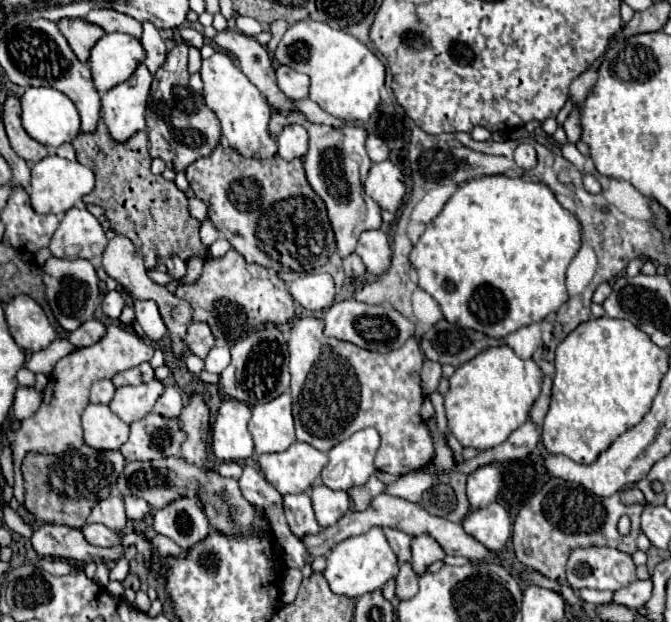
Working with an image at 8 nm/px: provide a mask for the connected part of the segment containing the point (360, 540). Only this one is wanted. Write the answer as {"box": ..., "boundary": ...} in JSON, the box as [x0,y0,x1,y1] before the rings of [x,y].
{"box":[322,526,398,598],"boundary":[[[372,526],[368,532],[346,538],[344,542],[336,544],[326,556],[326,570],[322,574],[328,580],[330,590],[334,594],[358,598],[362,594],[382,588],[390,578],[398,576],[398,560],[396,560],[392,548],[388,546],[382,528]]]}

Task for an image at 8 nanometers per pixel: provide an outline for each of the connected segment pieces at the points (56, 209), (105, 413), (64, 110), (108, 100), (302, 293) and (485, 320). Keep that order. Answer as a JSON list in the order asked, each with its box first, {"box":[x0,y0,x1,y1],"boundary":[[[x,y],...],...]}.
[{"box":[30,154,94,216],"boundary":[[[56,154],[42,158],[32,166],[32,186],[30,186],[30,200],[32,208],[38,214],[56,214],[62,216],[66,210],[74,208],[86,194],[94,190],[94,172],[80,162],[70,162]]]},{"box":[82,404,128,450],"boundary":[[[88,404],[82,412],[84,440],[92,448],[118,450],[128,440],[128,424],[120,420],[106,404]]]},{"box":[22,88,80,150],"boundary":[[[28,88],[22,100],[22,126],[30,138],[44,144],[50,150],[56,150],[62,144],[72,142],[80,132],[80,114],[74,102],[56,88]]]},{"box":[102,64,152,142],"boundary":[[[140,64],[124,84],[118,84],[102,96],[102,118],[116,142],[124,142],[132,134],[146,130],[144,112],[150,84],[152,74],[146,64]]]},{"box":[288,272,336,312],"boundary":[[[322,272],[322,274],[306,274],[296,278],[288,286],[288,292],[306,310],[320,312],[332,306],[336,296],[336,286],[334,286],[334,278]]]},{"box":[410,176,580,338],"boundary":[[[482,176],[456,188],[442,212],[426,224],[424,234],[410,252],[410,262],[418,272],[418,286],[438,302],[450,324],[504,338],[522,326],[544,320],[568,300],[566,268],[580,246],[578,218],[558,204],[546,184],[508,176]]]}]

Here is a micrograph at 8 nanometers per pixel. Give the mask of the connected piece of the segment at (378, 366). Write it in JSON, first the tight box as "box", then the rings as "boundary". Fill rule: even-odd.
{"box":[290,318,434,476],"boundary":[[[300,318],[292,324],[290,330],[290,390],[292,390],[292,414],[296,422],[296,438],[300,442],[306,442],[322,452],[328,452],[332,446],[346,440],[350,434],[372,426],[380,434],[380,448],[376,454],[376,468],[384,470],[388,474],[400,476],[406,472],[422,470],[434,460],[434,444],[428,426],[424,424],[420,416],[420,406],[424,400],[422,388],[420,388],[420,368],[424,362],[424,354],[418,348],[418,340],[412,338],[404,348],[388,354],[370,352],[364,348],[358,348],[350,342],[328,338],[324,334],[324,320],[320,318]]]}

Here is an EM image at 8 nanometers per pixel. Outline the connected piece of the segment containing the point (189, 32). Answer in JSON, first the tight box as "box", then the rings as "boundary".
{"box":[179,27,204,49],"boundary":[[[181,27],[179,28],[179,31],[185,43],[192,45],[198,49],[201,49],[203,47],[204,37],[201,33],[190,27]]]}

